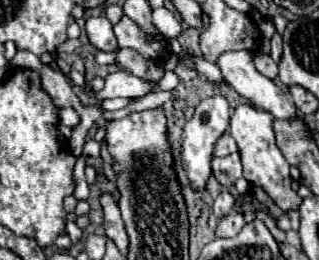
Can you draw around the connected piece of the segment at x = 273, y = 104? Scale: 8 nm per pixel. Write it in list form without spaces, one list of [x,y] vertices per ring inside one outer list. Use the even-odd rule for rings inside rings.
[[[234,50],[222,54],[216,64],[222,70],[224,82],[230,84],[240,96],[250,100],[256,108],[272,112],[274,118],[296,116],[296,106],[290,104],[274,80],[262,76],[254,68],[252,58],[254,54],[250,54],[250,50]]]

